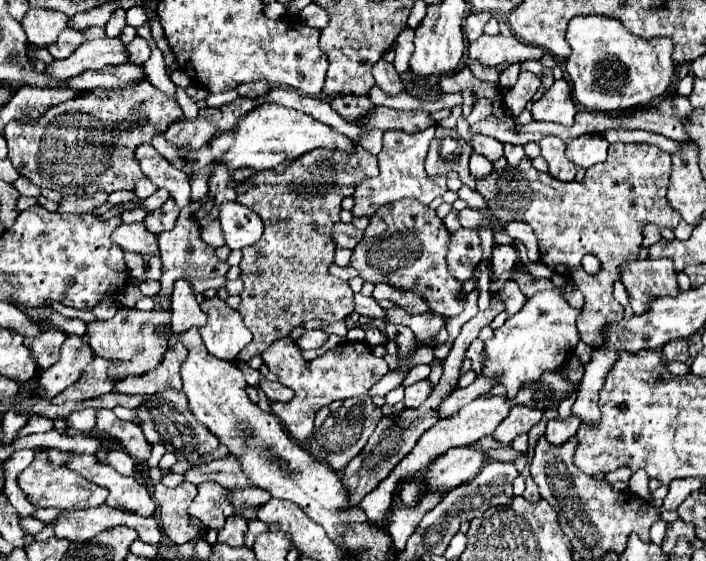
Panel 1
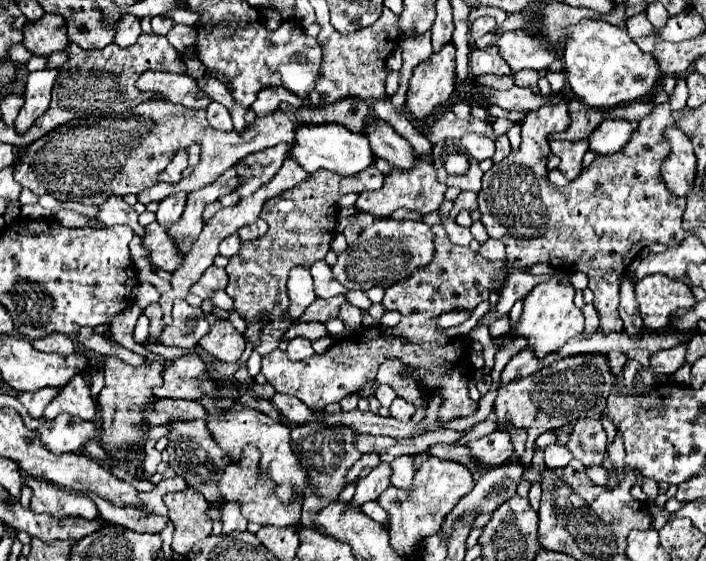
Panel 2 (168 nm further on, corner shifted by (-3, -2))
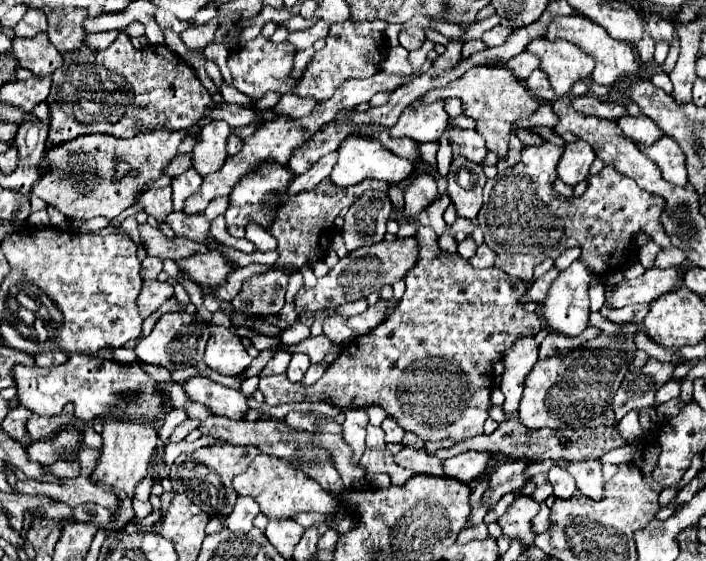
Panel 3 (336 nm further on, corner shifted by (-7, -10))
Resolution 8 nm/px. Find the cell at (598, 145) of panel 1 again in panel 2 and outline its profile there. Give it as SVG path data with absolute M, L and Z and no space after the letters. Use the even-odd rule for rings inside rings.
M624 119L604 121L588 137L590 151L594 151L596 155L612 155L612 153L620 151L624 147L624 143L628 143L628 139L636 127L638 127L638 123L628 123Z

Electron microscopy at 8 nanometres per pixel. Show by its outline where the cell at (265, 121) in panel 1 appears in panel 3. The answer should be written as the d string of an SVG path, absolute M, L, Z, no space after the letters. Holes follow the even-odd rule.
M360 137L360 139L346 139L340 145L338 163L336 163L330 177L340 187L350 187L350 185L356 185L364 179L380 179L380 181L386 181L388 185L400 185L402 181L410 179L412 173L414 173L414 163L412 161L394 155L390 149L380 145L380 141L376 141L376 139Z

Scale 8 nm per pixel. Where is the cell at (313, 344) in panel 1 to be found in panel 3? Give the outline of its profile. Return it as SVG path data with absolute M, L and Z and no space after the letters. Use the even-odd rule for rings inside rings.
M294 353L294 355L292 355L292 361L290 361L290 365L288 365L286 375L288 375L288 379L290 379L292 383L298 383L298 381L304 377L304 373L306 373L308 367L310 367L310 357L308 357L306 353Z

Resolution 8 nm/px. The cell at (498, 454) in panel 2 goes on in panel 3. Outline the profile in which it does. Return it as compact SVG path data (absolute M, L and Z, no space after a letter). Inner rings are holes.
M466 451L466 453L460 453L456 457L442 461L444 477L470 485L492 465L492 461L494 457L486 451Z

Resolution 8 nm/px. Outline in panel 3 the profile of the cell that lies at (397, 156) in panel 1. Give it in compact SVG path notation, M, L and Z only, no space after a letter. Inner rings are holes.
M438 197L436 203L432 203L432 207L426 207L420 215L416 215L416 225L428 225L434 229L434 233L440 237L446 231L446 223L442 219L444 209L450 205L448 197Z

